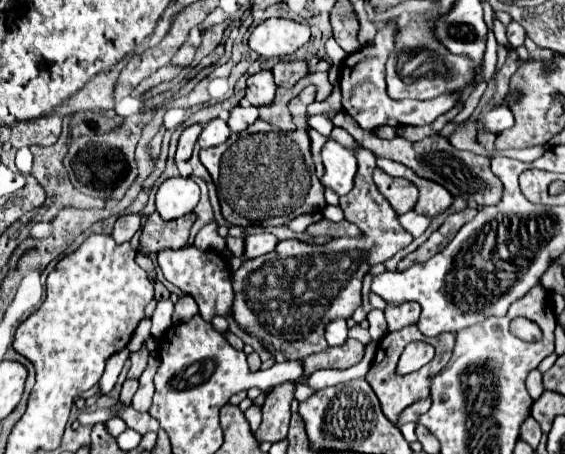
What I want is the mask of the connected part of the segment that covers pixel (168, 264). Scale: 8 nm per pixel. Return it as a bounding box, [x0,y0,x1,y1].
[158,245,232,321]

